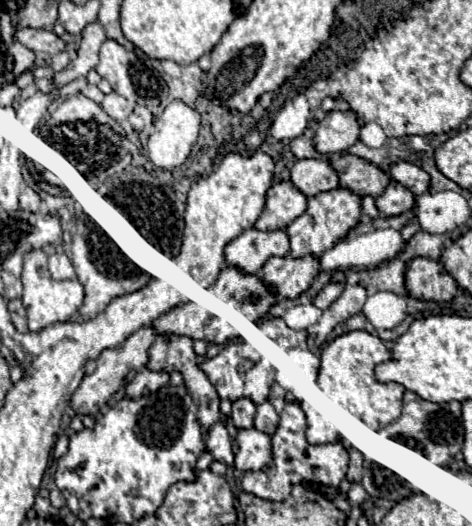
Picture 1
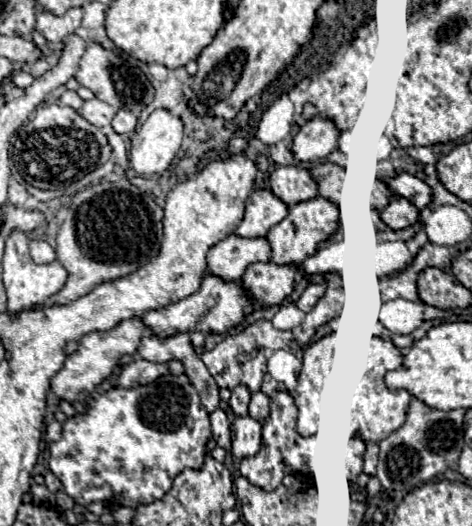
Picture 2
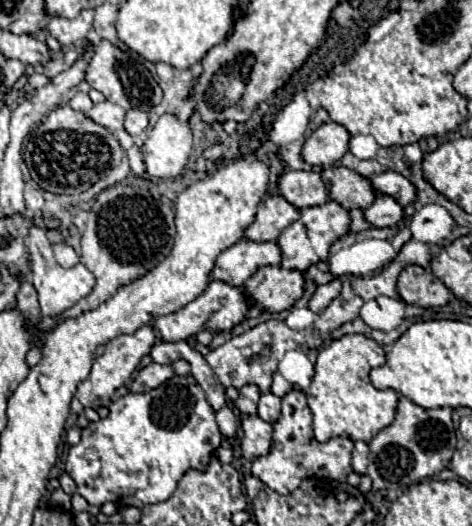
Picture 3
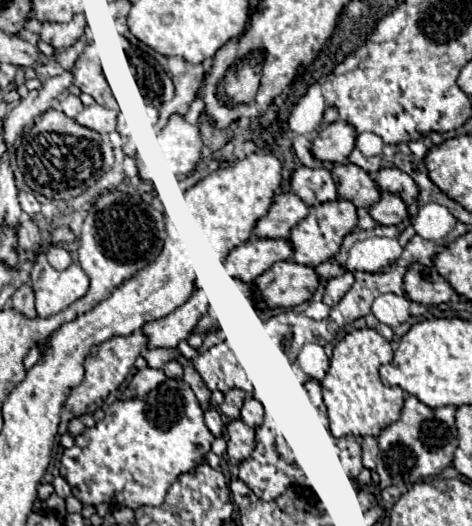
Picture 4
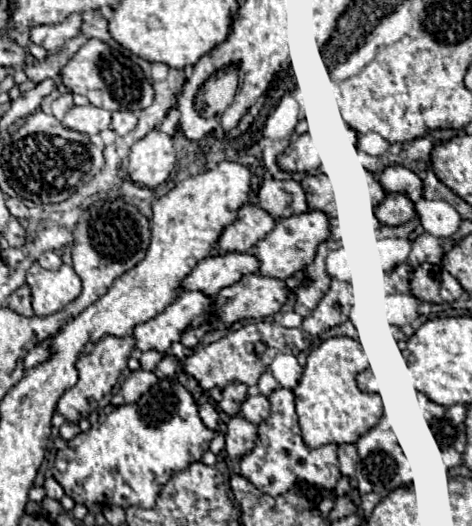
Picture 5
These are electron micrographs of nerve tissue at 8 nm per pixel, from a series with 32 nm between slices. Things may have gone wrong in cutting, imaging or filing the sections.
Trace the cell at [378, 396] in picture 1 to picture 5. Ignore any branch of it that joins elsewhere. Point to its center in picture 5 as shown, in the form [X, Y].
[330, 408]

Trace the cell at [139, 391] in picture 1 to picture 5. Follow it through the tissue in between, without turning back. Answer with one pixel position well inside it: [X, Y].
[140, 382]

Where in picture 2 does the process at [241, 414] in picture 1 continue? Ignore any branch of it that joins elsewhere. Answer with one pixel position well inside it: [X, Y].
[240, 400]

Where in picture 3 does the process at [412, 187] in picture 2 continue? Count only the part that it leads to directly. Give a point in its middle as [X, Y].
[387, 183]

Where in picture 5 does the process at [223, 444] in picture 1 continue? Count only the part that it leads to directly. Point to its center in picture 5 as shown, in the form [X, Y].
[208, 414]

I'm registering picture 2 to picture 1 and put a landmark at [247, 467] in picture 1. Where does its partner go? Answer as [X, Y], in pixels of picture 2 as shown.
[244, 454]

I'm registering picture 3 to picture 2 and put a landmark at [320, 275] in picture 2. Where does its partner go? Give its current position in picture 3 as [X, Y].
[334, 277]

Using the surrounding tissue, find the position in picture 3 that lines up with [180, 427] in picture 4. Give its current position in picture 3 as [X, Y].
[188, 424]

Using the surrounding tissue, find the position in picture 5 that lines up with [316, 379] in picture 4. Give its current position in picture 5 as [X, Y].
[289, 389]

